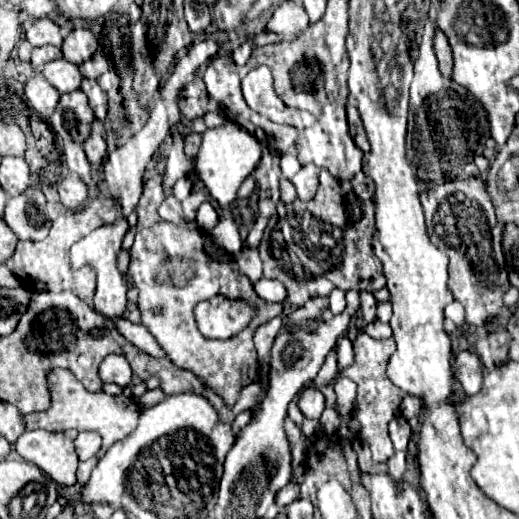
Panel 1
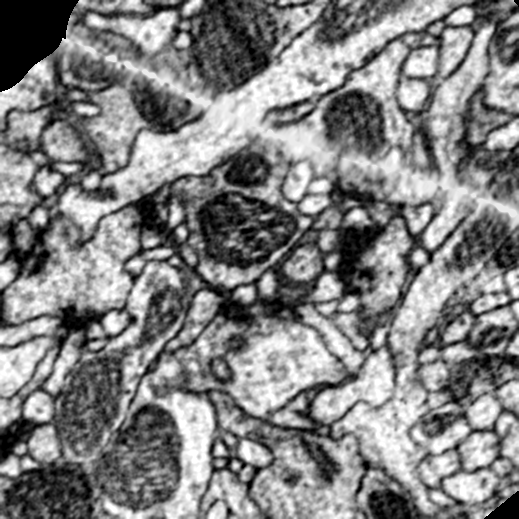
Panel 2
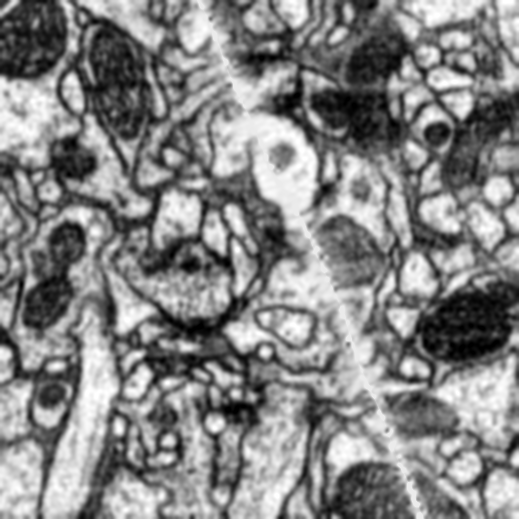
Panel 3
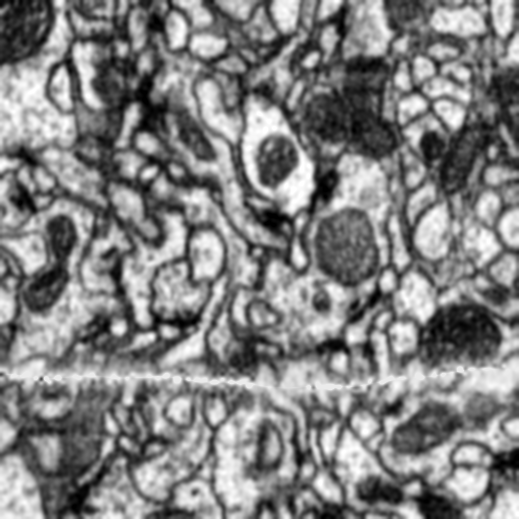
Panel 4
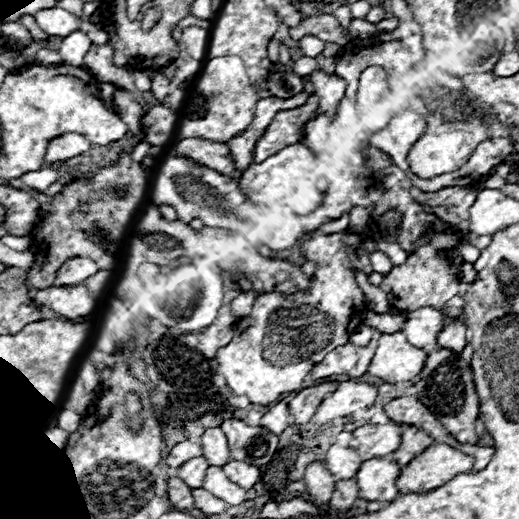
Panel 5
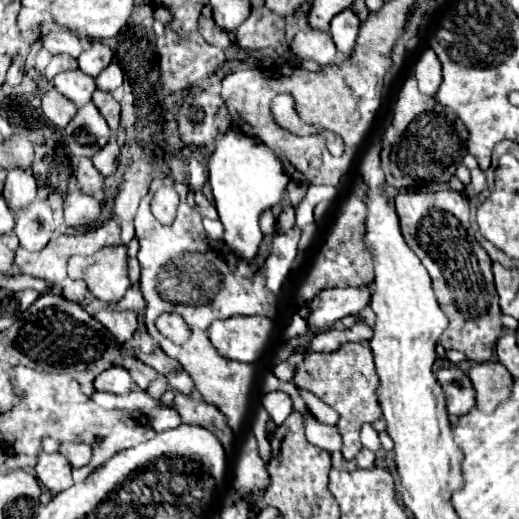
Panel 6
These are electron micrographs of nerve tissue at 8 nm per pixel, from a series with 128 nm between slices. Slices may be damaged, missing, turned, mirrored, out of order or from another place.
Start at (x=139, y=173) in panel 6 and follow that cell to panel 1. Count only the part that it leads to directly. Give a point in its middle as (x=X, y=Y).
(x=126, y=166)

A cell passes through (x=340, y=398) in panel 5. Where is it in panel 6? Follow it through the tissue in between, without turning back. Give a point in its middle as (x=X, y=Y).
(x=79, y=209)

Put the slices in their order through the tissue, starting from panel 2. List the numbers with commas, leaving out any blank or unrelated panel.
2, 1, 6, 3, 4, 5

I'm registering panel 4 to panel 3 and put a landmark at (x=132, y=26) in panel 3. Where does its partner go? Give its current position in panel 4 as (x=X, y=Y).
(x=122, y=18)

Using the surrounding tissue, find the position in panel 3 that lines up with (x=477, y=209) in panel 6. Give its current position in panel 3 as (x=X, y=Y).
(x=30, y=223)

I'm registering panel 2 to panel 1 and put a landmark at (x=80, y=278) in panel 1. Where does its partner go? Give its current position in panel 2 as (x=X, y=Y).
(x=353, y=426)

